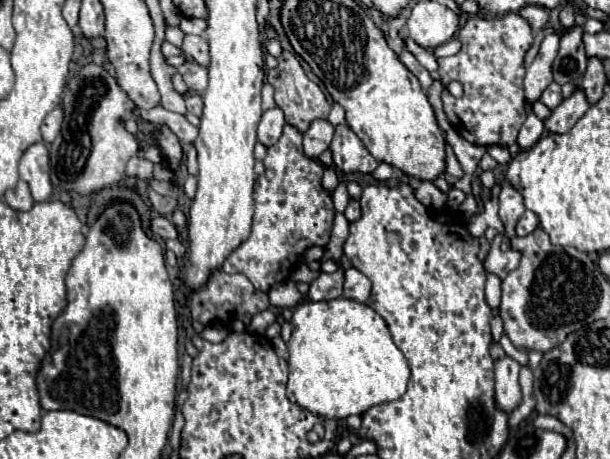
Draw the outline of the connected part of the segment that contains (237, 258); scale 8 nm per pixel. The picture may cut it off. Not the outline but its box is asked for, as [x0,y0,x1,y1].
[223,125,335,291]

